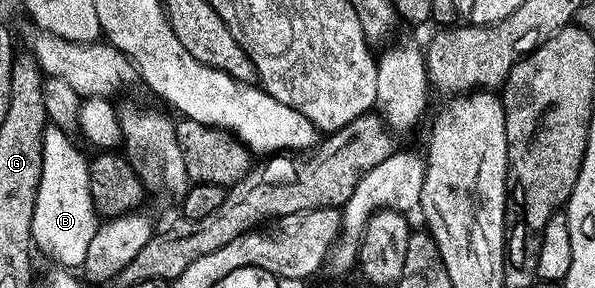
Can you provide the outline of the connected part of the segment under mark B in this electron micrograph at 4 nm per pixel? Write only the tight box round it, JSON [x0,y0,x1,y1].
[31,126,96,270]

